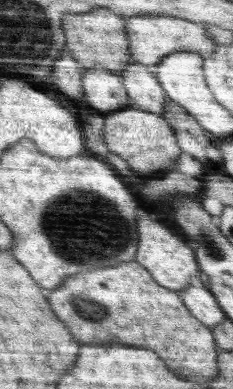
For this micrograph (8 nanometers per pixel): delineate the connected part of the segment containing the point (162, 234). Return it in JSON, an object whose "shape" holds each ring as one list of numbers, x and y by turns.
{"shape":[[137,214,137,232,139,233,139,242,134,260,141,266,146,267,150,274,163,286,171,291,187,290,191,286,193,276,199,272,193,250,181,242,167,226,161,222,153,222,147,214]]}

